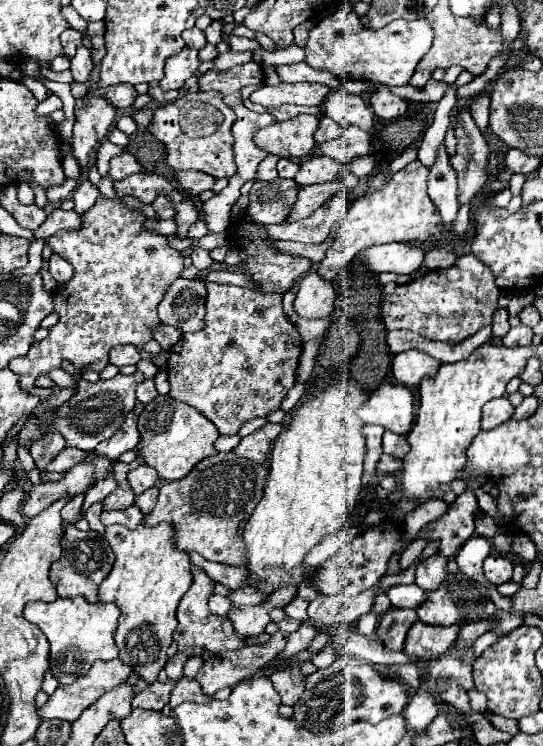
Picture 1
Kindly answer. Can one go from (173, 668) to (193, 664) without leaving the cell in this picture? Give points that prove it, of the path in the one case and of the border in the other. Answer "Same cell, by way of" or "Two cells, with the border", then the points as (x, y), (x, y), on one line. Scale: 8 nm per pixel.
Two cells, with the border (183, 676), (183, 669), (188, 660), (188, 657)

